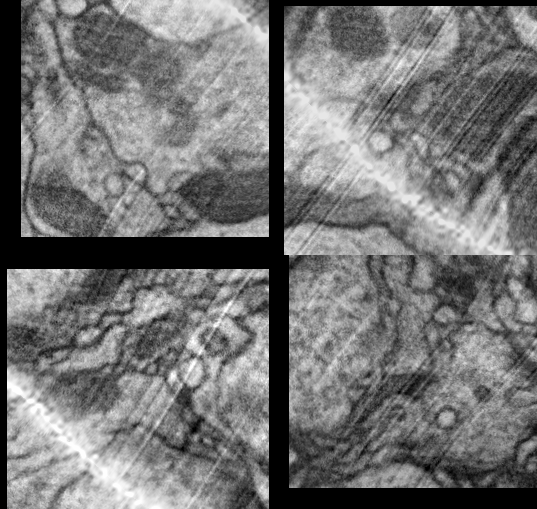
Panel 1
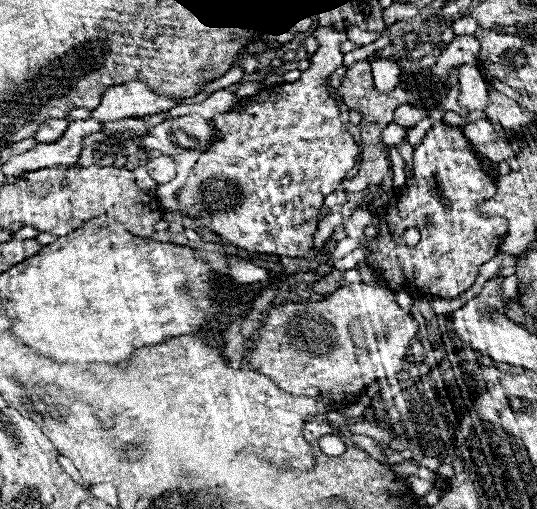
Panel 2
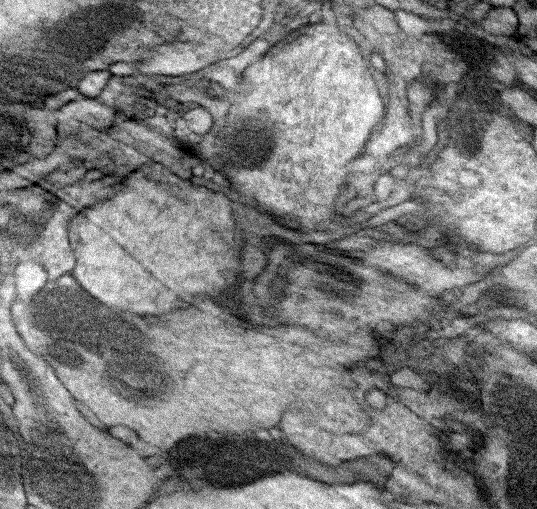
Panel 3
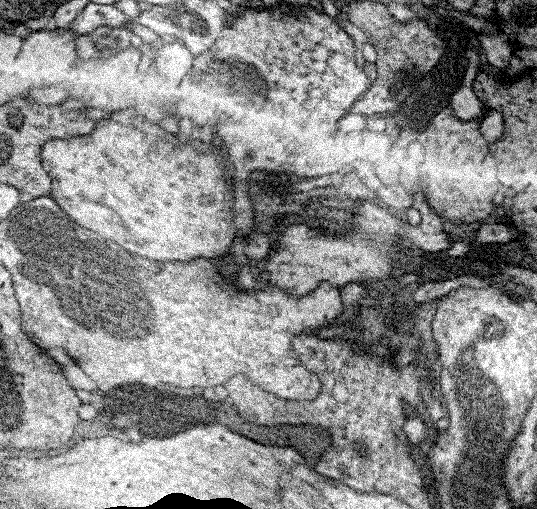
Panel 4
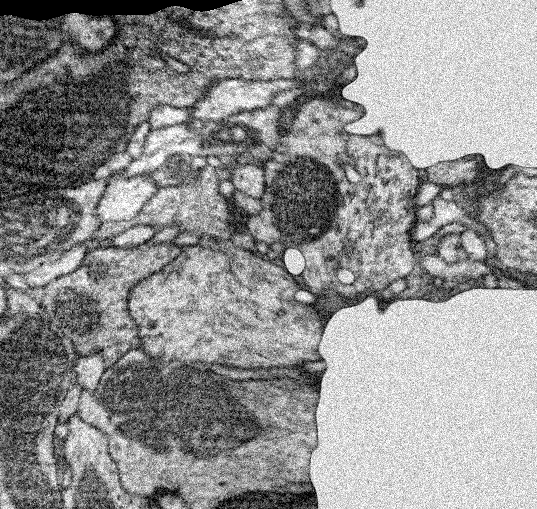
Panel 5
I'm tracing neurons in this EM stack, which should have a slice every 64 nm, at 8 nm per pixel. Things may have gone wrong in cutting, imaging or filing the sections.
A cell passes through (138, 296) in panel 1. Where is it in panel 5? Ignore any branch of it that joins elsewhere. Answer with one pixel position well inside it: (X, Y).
(235, 96)

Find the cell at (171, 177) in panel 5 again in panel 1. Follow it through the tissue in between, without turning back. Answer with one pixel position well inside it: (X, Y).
(149, 345)

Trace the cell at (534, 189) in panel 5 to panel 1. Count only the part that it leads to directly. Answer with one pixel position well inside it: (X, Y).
(489, 429)

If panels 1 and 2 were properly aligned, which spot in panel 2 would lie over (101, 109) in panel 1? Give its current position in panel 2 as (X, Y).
(59, 437)

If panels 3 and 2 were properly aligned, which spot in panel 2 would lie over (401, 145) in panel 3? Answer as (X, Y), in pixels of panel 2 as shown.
(373, 182)

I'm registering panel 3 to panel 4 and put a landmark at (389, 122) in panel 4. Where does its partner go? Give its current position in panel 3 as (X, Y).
(423, 153)

